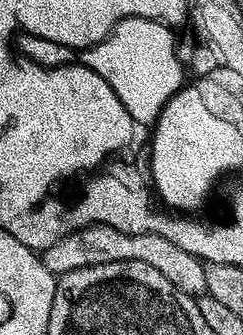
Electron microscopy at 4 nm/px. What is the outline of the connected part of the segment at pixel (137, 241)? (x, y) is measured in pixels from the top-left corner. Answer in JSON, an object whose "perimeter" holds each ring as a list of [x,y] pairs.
{"perimeter":[[[94,223],[91,227],[83,227],[62,237],[62,241],[47,248],[46,255],[49,255],[47,258],[51,266],[60,267],[61,272],[107,263],[142,261],[153,269],[158,269],[158,273],[162,273],[162,277],[166,277],[166,281],[170,281],[170,285],[174,285],[182,293],[199,297],[206,292],[205,264],[194,257],[194,253],[186,253],[186,249],[174,245],[174,241],[166,241],[166,237],[158,237],[154,233],[122,233],[108,225]]]}

